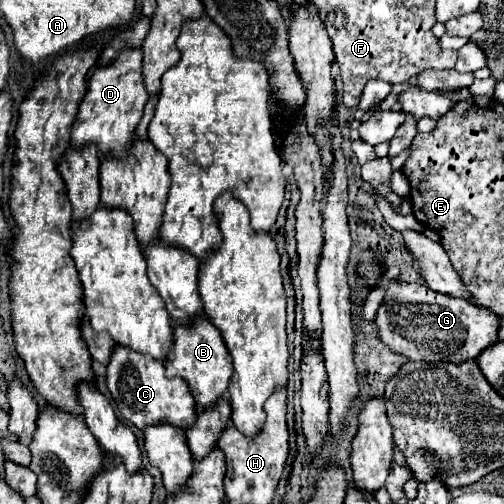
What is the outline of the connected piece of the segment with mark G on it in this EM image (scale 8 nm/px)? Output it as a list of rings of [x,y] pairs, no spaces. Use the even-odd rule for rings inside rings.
[[[390,282],[388,294],[376,312],[378,336],[394,352],[404,354],[408,360],[440,360],[462,364],[464,360],[478,358],[490,344],[498,340],[500,320],[490,308],[456,300],[454,296],[432,292],[428,286]]]

